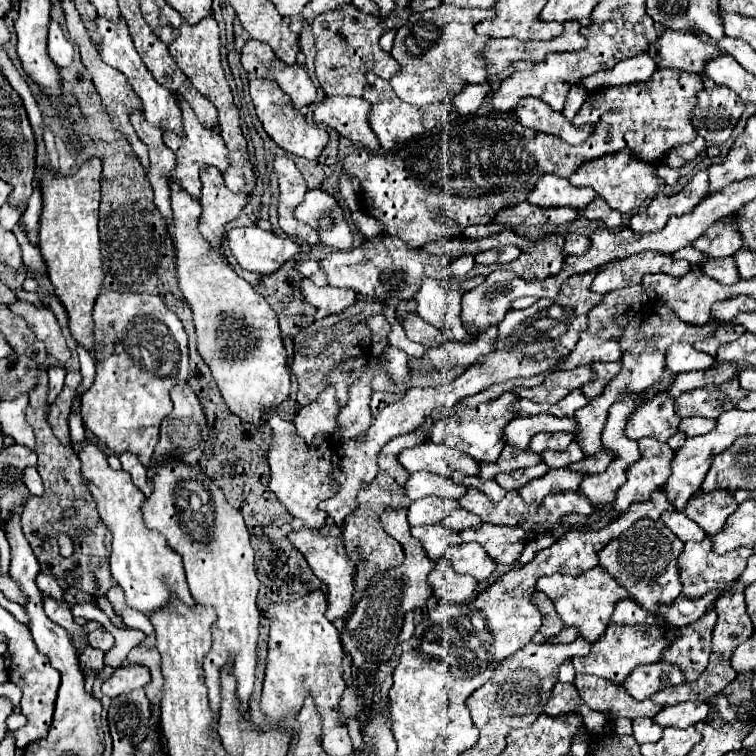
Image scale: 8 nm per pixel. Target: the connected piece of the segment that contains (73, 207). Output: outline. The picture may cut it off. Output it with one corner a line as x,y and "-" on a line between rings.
97,158
87,160
73,176
51,176
51,168
45,168
41,178
43,188
43,212
39,228
39,250
47,264
47,276
55,288
57,298
67,310
71,336
95,358
103,358
103,350
97,352
93,338
93,304
103,286
103,266
99,250
99,178
101,162

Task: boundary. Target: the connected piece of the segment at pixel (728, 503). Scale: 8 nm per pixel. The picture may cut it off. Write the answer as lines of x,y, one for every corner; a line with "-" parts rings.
715,490
711,494
697,494
687,502
685,514
697,522
709,536
723,530
723,522
737,510
733,494
727,490

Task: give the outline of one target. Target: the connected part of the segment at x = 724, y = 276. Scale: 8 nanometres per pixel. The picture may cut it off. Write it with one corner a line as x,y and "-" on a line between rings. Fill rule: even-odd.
717,258
717,260
709,260
703,270
703,274
715,278
717,282
723,282
727,286
739,282
739,272
737,272
737,264
733,258

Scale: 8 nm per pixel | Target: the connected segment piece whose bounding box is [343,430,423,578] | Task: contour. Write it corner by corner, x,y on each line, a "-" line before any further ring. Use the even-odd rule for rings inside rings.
411,432
407,436
399,436
395,440
391,440
383,450
381,450
381,456
379,456
379,474
377,478
359,492
357,500
357,508
345,518
345,524
343,524
343,542
345,542
345,548
347,548
347,554
349,558
355,562
357,566
357,576
359,578
371,578
375,576
377,572
385,572
389,568
395,568
403,562
403,548
401,544
391,538
379,524
379,512
385,510
385,508
407,508
411,504
411,500
407,498
407,494
403,494
403,482
407,482
409,478
409,472
399,464
397,456
403,448
413,448
413,446
419,446
423,444
423,438
419,438
419,432

